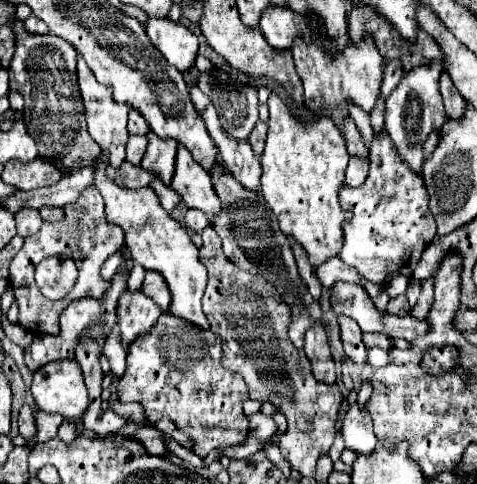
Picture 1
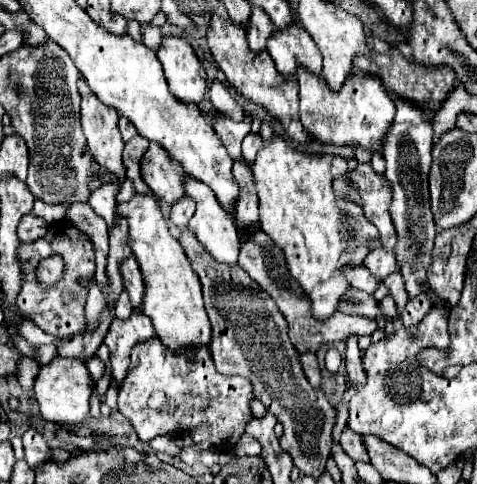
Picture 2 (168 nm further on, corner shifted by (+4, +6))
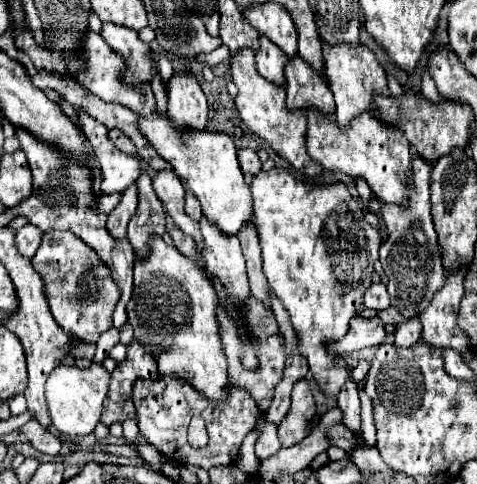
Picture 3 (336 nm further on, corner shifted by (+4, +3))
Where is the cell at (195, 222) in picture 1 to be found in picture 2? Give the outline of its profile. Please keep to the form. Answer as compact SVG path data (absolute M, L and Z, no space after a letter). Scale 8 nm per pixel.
M181 198L177 200L173 206L171 206L171 216L169 216L169 222L175 224L177 228L187 228L191 216L193 216L193 210L195 210L195 202L191 198Z

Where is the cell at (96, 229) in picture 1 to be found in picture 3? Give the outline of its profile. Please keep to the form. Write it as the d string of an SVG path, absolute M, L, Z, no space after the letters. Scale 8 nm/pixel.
M47 231L43 233L41 247L31 263L43 277L47 303L61 329L65 329L69 337L97 343L99 335L111 329L113 309L121 295L111 277L111 269L103 263L103 259L99 259L99 255L71 231Z

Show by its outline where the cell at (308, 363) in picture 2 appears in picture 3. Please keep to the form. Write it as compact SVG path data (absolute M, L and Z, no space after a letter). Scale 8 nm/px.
M297 381L291 393L291 409L281 421L281 443L283 447L291 447L301 443L309 431L309 421L315 417L315 401L311 395L311 389L305 381Z

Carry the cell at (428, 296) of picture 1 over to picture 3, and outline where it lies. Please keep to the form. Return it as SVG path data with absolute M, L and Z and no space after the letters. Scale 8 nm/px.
M413 317L395 329L395 341L393 343L397 347L413 347L419 341L419 337L421 337L421 323L417 317Z

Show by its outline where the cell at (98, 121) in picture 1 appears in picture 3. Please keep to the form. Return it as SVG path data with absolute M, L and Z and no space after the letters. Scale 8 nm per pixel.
M79 111L79 127L89 139L93 153L101 165L103 193L121 193L125 185L131 185L133 181L137 181L137 177L141 175L139 161L131 155L125 155L109 141L105 125L101 125L97 119L93 119L85 111Z

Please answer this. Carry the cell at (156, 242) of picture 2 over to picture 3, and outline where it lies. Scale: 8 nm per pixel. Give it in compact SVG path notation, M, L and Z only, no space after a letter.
M161 237L153 239L153 253L149 253L149 261L135 263L135 285L131 301L127 303L127 317L133 325L135 339L143 345L157 361L159 375L171 375L187 381L195 391L211 401L225 401L229 397L229 375L227 375L227 357L221 345L219 321L217 321L217 295L209 285L205 271L193 259L181 255L175 247L165 245Z

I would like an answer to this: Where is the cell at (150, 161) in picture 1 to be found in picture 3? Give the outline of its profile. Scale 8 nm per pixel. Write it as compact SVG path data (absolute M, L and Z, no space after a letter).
M157 171L157 175L153 177L153 189L157 193L157 197L161 199L163 207L167 209L169 217L173 219L173 223L187 235L191 235L197 243L197 253L201 255L203 249L203 237L199 231L199 223L191 217L187 217L185 213L185 189L181 185L181 181L177 179L177 175L173 171Z

